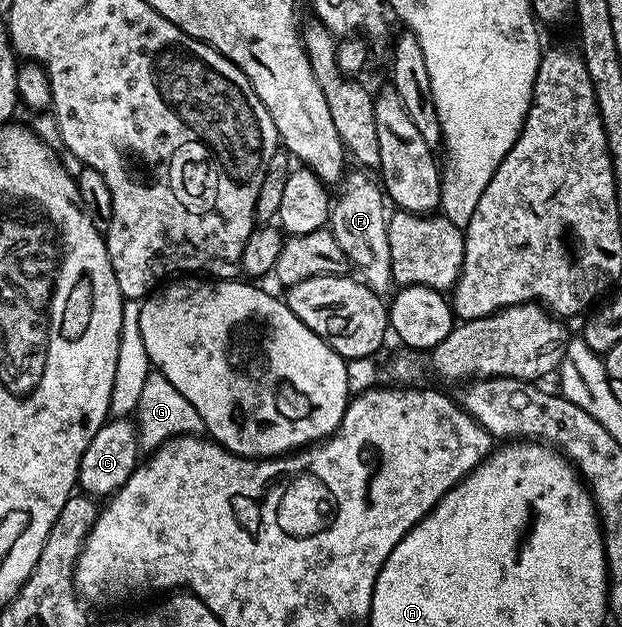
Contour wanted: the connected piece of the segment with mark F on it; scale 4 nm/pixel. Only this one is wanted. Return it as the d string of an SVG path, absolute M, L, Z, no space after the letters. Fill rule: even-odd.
M346 171L340 185L341 197L334 199L329 213L328 229L333 233L339 250L343 250L346 261L357 267L356 275L362 284L378 294L385 294L394 287L391 274L391 246L387 246L389 216L385 212L387 197L378 181L368 171Z

